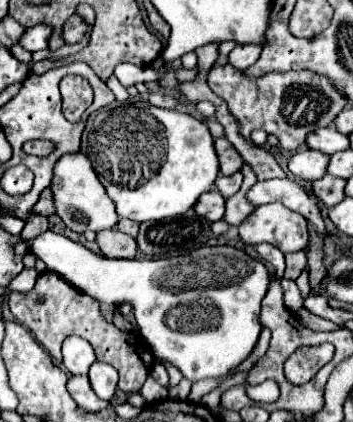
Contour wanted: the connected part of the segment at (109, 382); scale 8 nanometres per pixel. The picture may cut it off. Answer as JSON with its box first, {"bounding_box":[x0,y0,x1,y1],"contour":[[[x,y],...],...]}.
{"bounding_box":[89,362,119,400],"contour":[[[93,362],[93,366],[89,368],[89,380],[91,380],[91,386],[93,386],[95,394],[101,400],[111,400],[113,394],[115,394],[119,376],[117,376],[117,370],[111,368],[109,364]]]}

